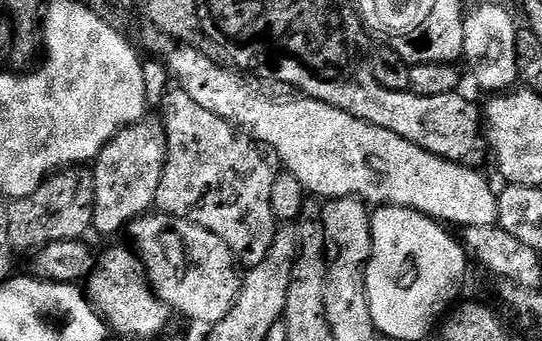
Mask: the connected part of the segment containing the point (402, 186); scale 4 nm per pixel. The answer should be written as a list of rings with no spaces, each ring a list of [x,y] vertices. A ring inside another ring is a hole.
[[[174,45],[164,56],[164,62],[177,86],[186,91],[188,97],[196,101],[196,105],[204,105],[208,113],[216,113],[232,126],[245,131],[251,139],[257,139],[263,147],[275,151],[279,164],[296,177],[311,196],[321,197],[326,201],[353,197],[361,199],[367,205],[411,207],[413,211],[429,215],[431,219],[443,224],[455,223],[458,229],[492,227],[497,224],[499,192],[490,188],[490,183],[481,175],[481,170],[441,159],[438,155],[420,149],[420,145],[412,145],[412,141],[404,141],[404,137],[396,137],[396,133],[388,133],[388,129],[380,129],[368,121],[352,117],[352,113],[344,113],[315,99],[294,97],[298,99],[286,99],[283,103],[277,103],[276,100],[253,91],[238,76],[241,74],[237,70],[229,66],[221,67],[212,56],[186,46],[190,45]]]

